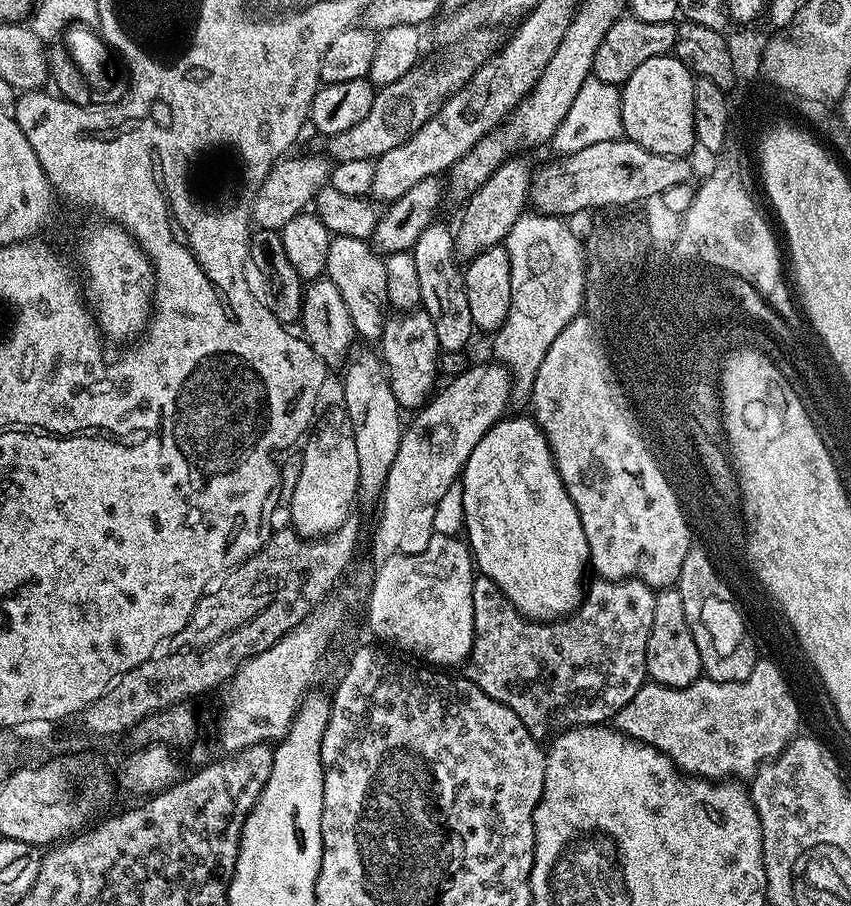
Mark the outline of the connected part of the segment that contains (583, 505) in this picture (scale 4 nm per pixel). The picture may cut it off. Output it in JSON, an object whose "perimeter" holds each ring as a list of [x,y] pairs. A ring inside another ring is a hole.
{"perimeter":[[[579,314],[569,323],[568,326],[554,339],[553,344],[546,351],[546,356],[538,366],[538,374],[534,378],[534,386],[530,397],[530,415],[536,421],[538,427],[544,431],[544,436],[548,439],[548,445],[552,451],[552,457],[556,463],[558,474],[578,510],[578,518],[582,522],[582,530],[586,530],[586,538],[590,546],[590,568],[596,571],[595,575],[601,580],[641,580],[643,584],[649,584],[653,590],[661,588],[671,588],[680,577],[682,570],[682,561],[686,558],[688,550],[694,543],[694,533],[688,528],[684,512],[680,507],[679,498],[667,481],[658,462],[652,457],[652,451],[645,443],[641,429],[634,423],[633,417],[623,412],[616,405],[616,400],[612,397],[612,388],[608,385],[608,372],[604,369],[604,360],[606,364],[606,348],[602,343],[601,333],[594,323],[593,317],[588,314]]]}

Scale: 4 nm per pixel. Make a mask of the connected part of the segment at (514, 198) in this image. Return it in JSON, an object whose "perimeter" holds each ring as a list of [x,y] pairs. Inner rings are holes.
{"perimeter":[[[509,158],[502,166],[482,182],[482,186],[463,205],[460,225],[455,225],[456,254],[461,258],[471,258],[482,250],[503,245],[511,227],[526,211],[532,190],[533,169],[528,169],[524,160]],[[525,204],[525,205],[524,205]]]}

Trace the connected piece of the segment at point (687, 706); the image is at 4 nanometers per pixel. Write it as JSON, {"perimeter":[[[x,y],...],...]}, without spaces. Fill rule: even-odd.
{"perimeter":[[[771,664],[760,667],[740,682],[714,682],[707,678],[695,680],[690,686],[671,688],[661,684],[645,682],[630,698],[630,702],[621,712],[616,713],[614,724],[624,735],[633,740],[641,740],[651,748],[656,748],[672,760],[681,772],[698,776],[713,782],[725,778],[751,778],[757,768],[766,764],[773,757],[773,752],[784,744],[796,725],[796,708],[792,697],[780,680],[779,672]]]}

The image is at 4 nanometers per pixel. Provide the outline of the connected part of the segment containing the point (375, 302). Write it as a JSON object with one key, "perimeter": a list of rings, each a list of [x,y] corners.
{"perimeter":[[[332,236],[324,271],[327,279],[332,280],[338,290],[342,290],[342,299],[346,301],[346,310],[350,310],[357,337],[372,342],[379,341],[390,315],[384,256],[369,241],[349,236]]]}

